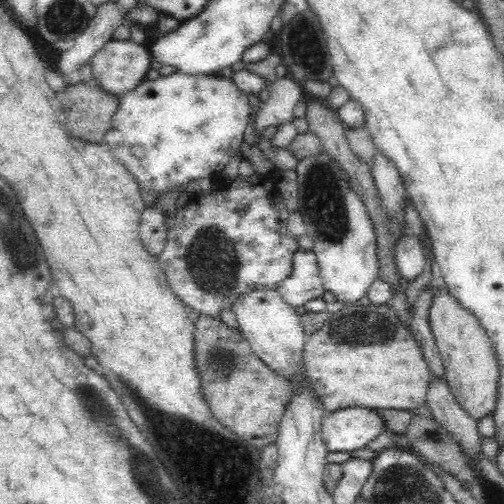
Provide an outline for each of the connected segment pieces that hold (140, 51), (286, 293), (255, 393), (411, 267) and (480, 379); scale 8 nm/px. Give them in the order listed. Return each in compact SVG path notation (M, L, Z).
M111 39L90 60L92 75L108 93L121 96L147 79L153 58L147 46Z
M298 249L292 256L292 274L277 284L284 302L301 311L308 300L322 298L326 291L319 276L319 266L313 249Z
M200 314L195 322L193 356L202 384L204 402L212 414L237 436L260 449L275 443L290 398L298 392L294 383L276 374L250 348L240 329L231 329L220 317Z
M403 234L394 248L394 258L399 273L406 283L416 280L426 266L424 244L415 235Z
M442 289L430 302L428 321L439 350L445 380L456 402L475 420L492 415L498 400L499 364L493 344L479 320Z

